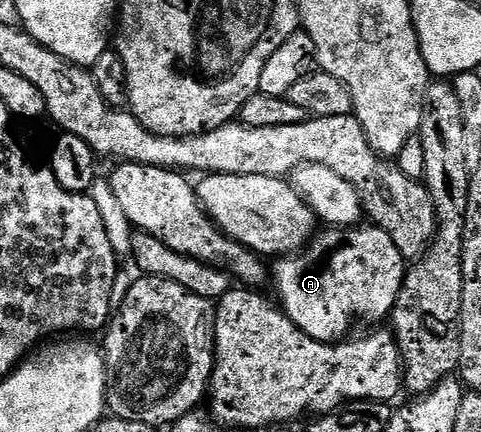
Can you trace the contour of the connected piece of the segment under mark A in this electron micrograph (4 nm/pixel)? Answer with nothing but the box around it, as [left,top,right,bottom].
[271,226,407,342]

